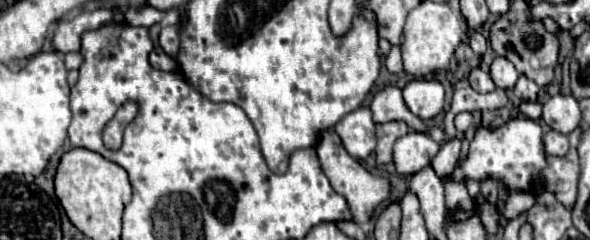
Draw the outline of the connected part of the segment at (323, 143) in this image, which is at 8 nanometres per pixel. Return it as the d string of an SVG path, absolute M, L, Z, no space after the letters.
M325 129L319 133L317 137L317 145L315 145L315 151L317 151L317 157L319 157L319 163L325 171L325 175L329 177L331 181L331 187L343 195L349 203L349 209L351 209L351 215L353 215L353 221L355 223L365 223L369 221L373 209L377 205L381 205L387 197L389 197L389 181L383 179L383 177L375 177L371 175L369 171L365 171L343 147L339 135L335 133L335 129Z

